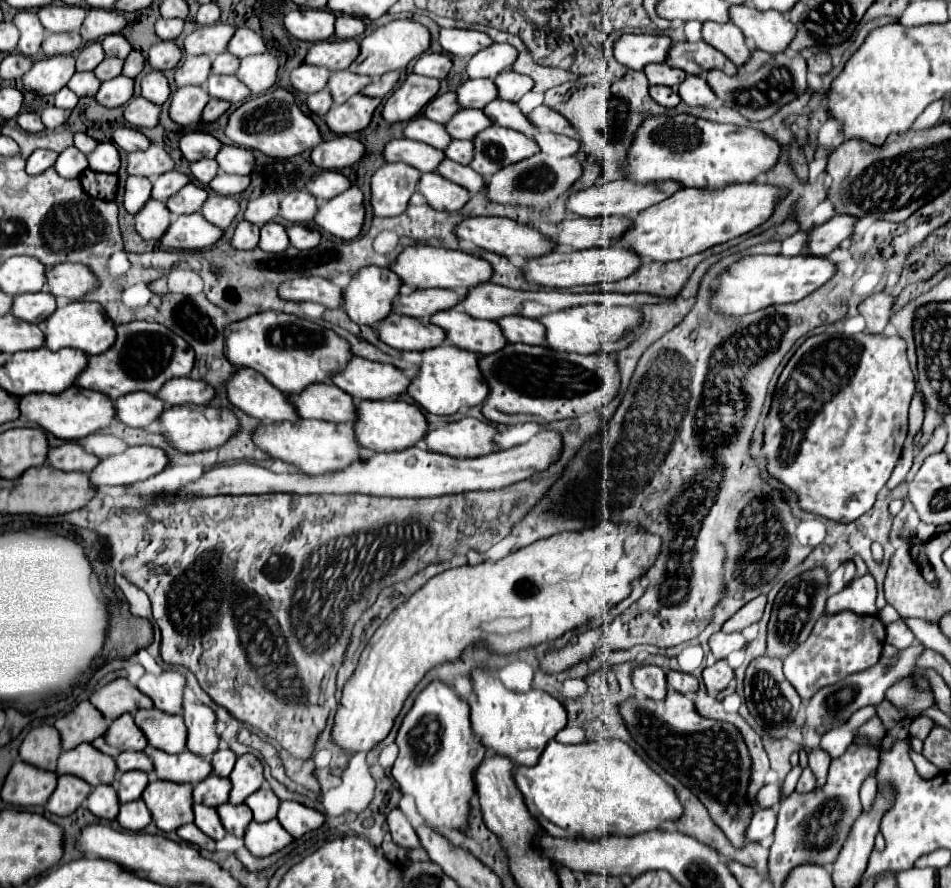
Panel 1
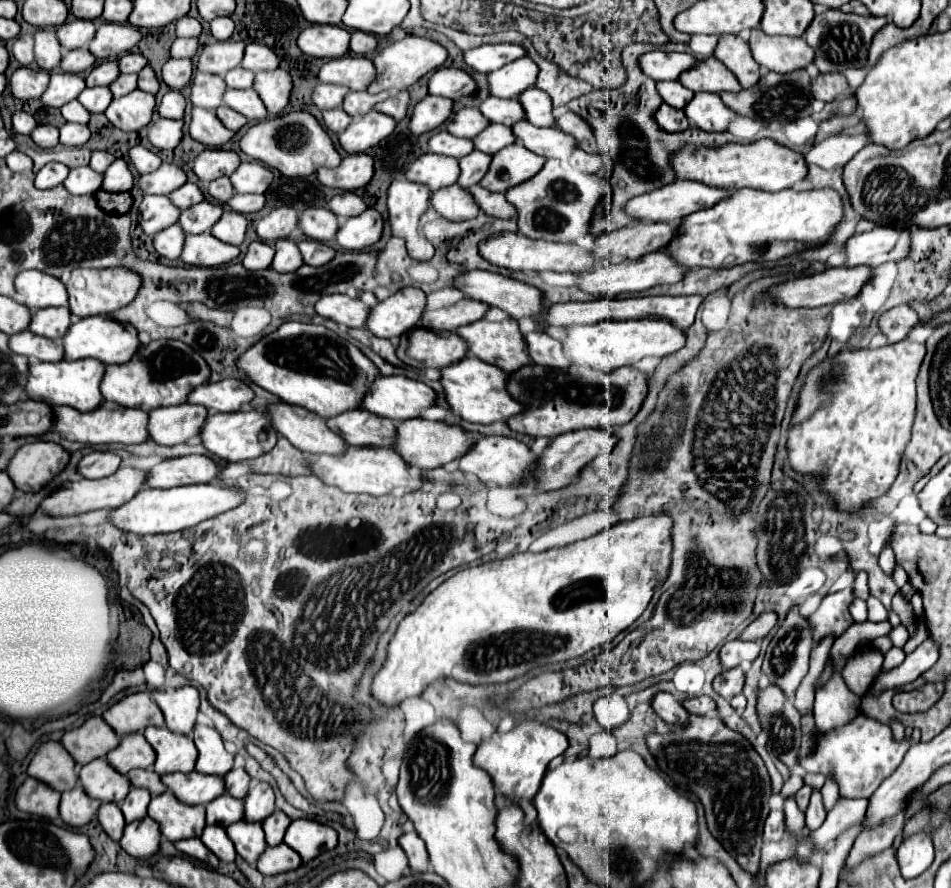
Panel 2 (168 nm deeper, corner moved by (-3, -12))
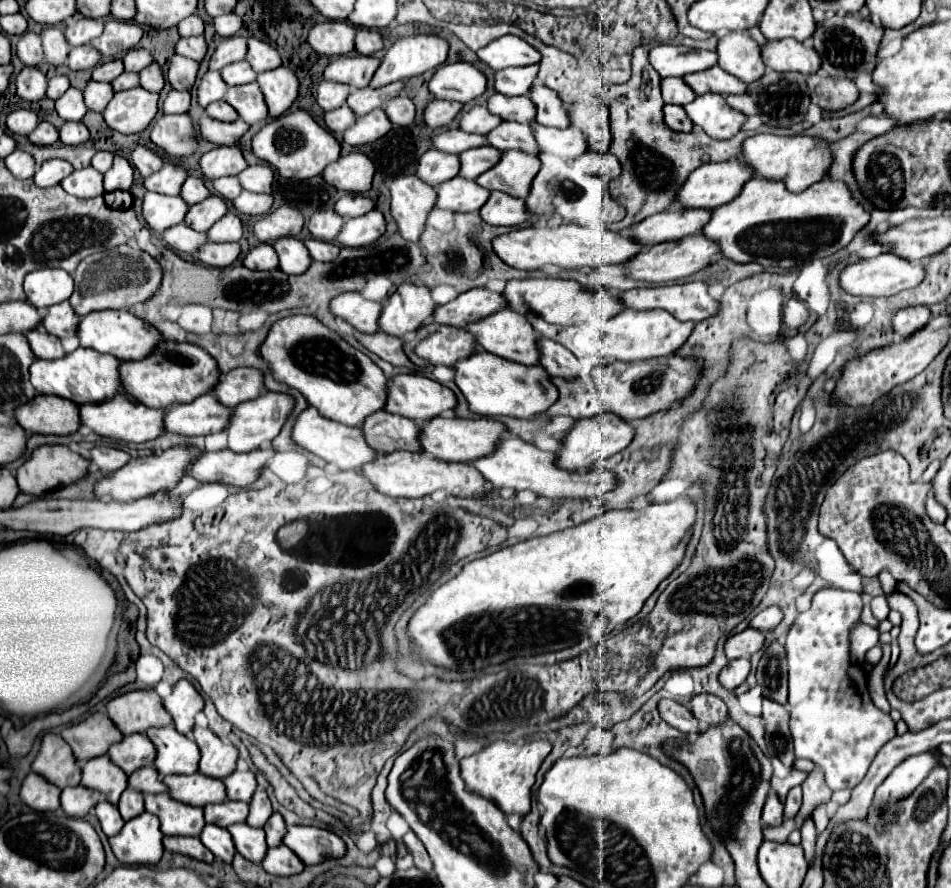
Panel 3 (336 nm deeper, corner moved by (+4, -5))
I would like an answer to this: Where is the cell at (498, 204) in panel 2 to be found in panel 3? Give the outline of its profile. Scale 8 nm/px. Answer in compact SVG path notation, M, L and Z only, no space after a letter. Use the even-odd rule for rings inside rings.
M491 192L487 204L481 208L481 218L493 226L519 226L531 220L531 212L525 210L525 200Z

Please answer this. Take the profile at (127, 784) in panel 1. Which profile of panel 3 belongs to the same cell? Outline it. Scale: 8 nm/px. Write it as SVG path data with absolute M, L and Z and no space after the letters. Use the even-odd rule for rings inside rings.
M127 788L123 792L121 800L119 800L119 812L121 812L125 822L135 818L135 816L139 816L139 814L143 814L145 812L145 808L143 808L143 794L133 790L133 788Z

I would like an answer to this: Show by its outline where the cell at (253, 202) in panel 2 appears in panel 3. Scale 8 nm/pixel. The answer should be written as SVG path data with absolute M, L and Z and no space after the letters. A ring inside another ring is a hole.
M243 190L241 196L237 196L233 200L233 204L235 204L235 208L241 214L247 214L247 216L263 216L263 212L269 212L271 210L273 196L269 196L269 194L255 194L255 192Z

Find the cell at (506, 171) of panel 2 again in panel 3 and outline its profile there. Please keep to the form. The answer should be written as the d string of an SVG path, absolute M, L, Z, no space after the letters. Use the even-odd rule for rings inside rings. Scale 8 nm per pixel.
M507 150L497 166L487 170L477 178L477 184L487 190L499 190L515 198L525 198L531 190L531 180L535 172L539 172L539 158L529 156L525 152Z

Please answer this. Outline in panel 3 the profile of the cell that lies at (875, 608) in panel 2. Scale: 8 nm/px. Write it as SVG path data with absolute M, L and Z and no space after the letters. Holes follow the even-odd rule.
M877 596L877 598L873 598L873 602L871 602L871 610L873 610L873 616L875 616L877 620L885 620L887 614L889 614L887 598L885 598L885 596Z

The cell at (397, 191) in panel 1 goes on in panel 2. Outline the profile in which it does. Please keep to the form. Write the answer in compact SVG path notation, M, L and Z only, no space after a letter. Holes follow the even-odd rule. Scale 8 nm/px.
M394 179L388 189L388 221L392 235L406 239L408 255L416 261L430 261L434 247L420 233L418 219L428 209L430 189L408 179Z

